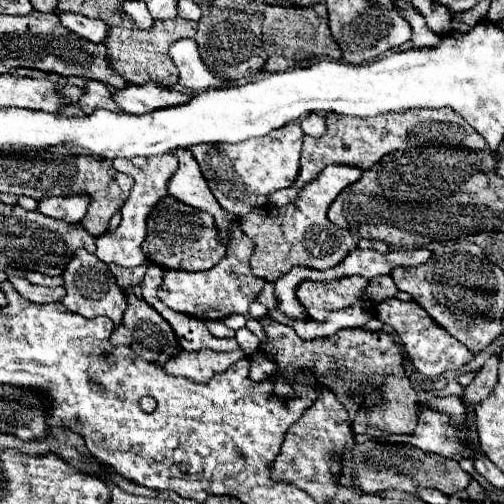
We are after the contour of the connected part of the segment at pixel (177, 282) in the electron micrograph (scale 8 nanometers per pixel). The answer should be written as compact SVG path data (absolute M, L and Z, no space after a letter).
M231 223L227 253L217 263L217 267L211 267L209 271L201 271L201 273L167 271L159 287L159 299L173 311L179 311L203 321L221 321L233 313L239 313L245 319L251 319L249 305L257 299L257 295L265 287L265 281L255 277L249 267L253 249L255 249L253 241L241 231L239 223Z

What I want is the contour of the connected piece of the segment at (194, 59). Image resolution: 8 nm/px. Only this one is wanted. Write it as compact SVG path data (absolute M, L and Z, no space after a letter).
M181 39L171 45L169 55L179 69L179 83L193 91L203 91L209 87L229 85L229 81L221 81L219 77L207 75L207 67L197 51L197 43L193 39Z

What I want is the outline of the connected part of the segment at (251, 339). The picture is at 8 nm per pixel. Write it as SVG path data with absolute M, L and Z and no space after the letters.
M245 327L237 331L235 339L237 339L237 343L239 343L239 347L241 347L241 351L245 355L253 355L259 349L259 339L249 329L245 329Z

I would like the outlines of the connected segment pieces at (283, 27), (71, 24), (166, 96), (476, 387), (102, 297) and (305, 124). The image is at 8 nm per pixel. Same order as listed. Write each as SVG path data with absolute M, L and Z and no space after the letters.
M317 3L313 7L267 7L265 11L265 25L263 25L263 43L267 51L267 63L265 71L287 71L299 65L299 61L305 61L309 57L327 55L331 59L341 59L341 49L333 35L329 35L329 23L327 23L327 7L325 3Z
M61 13L59 17L61 17L63 27L67 27L69 31L73 31L79 37L89 39L93 43L101 43L107 35L105 21L101 21L101 19L89 19L89 17L83 17L79 13Z
M129 83L125 89L119 89L113 97L115 97L115 103L125 113L145 115L153 109L185 103L185 99L189 99L189 95L193 95L193 93L173 91L173 89L167 89L159 83L145 83L145 85Z
M491 355L491 359L485 361L483 369L475 375L471 385L465 387L465 391L463 391L465 399L469 399L471 403L475 403L475 401L479 403L485 397L489 397L489 393L493 391L493 387L497 383L497 367L499 367L499 357Z
M75 251L73 259L69 261L69 265L63 271L63 279L65 279L65 289L67 289L63 305L69 311L85 318L111 317L115 327L121 323L123 307L125 307L125 295L121 291L121 287L117 287L115 277L111 275L111 271L107 269L107 265L101 259L97 259L95 255L87 253L87 251Z
M309 115L307 119L301 121L301 129L305 131L305 135L311 135L311 137L321 137L326 133L326 124L323 117L319 115Z

